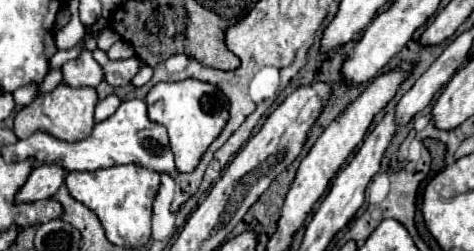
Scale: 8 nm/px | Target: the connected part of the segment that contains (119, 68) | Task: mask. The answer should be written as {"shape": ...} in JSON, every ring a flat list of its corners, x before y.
{"shape":[[94,50,92,54,102,64,104,78,112,86,124,86,124,84,128,84,140,72,140,68,146,66,146,62,142,58,138,58,138,56,112,62,112,60,108,60,108,56,106,56,104,50]]}

